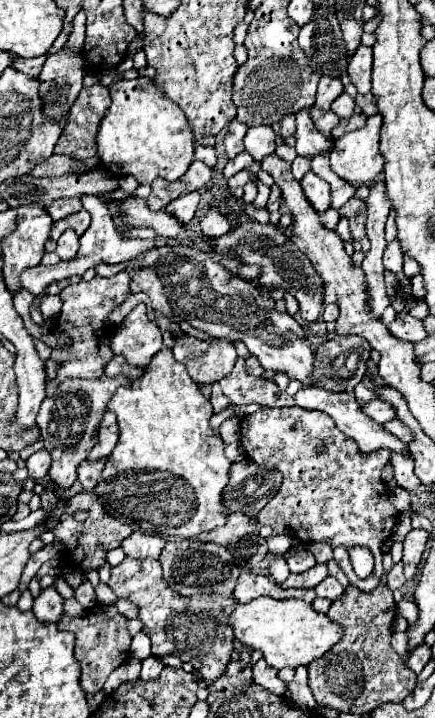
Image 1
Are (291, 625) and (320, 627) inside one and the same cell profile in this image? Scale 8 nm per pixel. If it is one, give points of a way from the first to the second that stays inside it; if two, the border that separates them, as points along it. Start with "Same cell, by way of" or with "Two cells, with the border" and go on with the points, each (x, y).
Same cell, by way of (306, 628)

